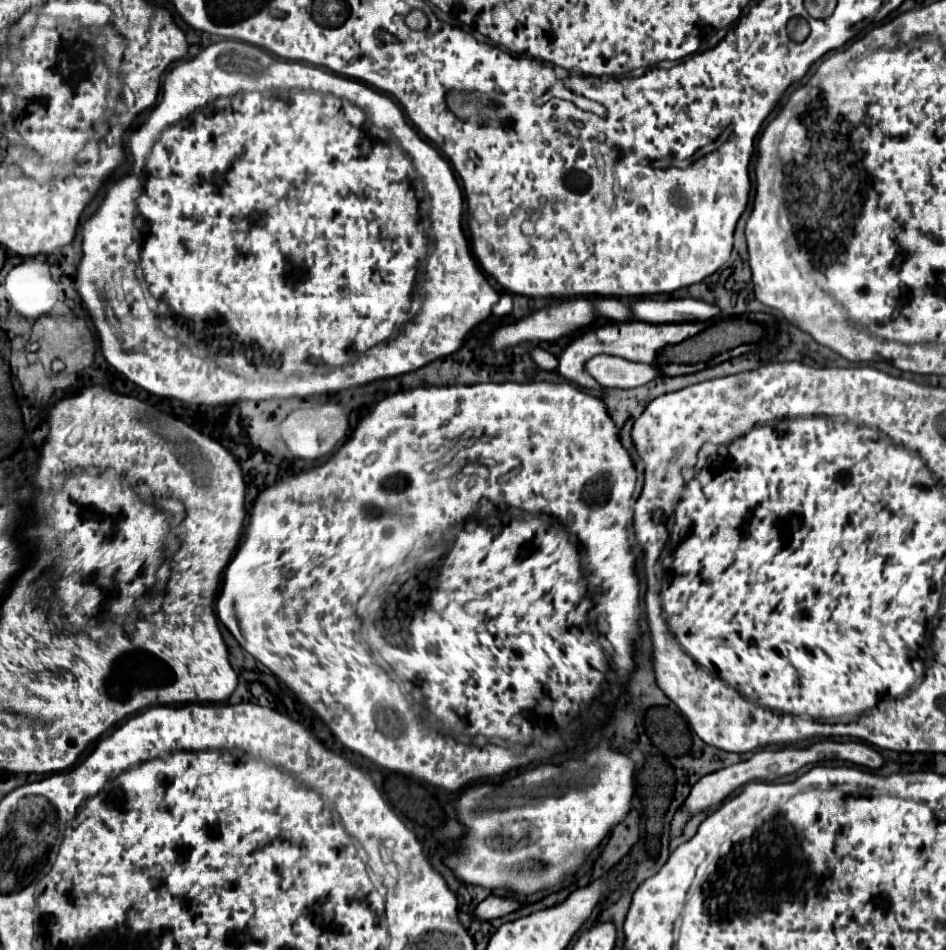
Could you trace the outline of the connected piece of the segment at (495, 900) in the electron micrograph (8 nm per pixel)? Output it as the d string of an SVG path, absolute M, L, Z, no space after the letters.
M489 896L475 908L475 918L479 920L493 920L501 918L505 914L511 914L521 908L521 902L515 898L503 898L503 896Z

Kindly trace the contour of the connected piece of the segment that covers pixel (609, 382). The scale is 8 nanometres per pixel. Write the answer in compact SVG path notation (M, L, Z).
M605 354L591 358L587 362L587 372L605 388L635 388L663 376L661 368L657 366Z

